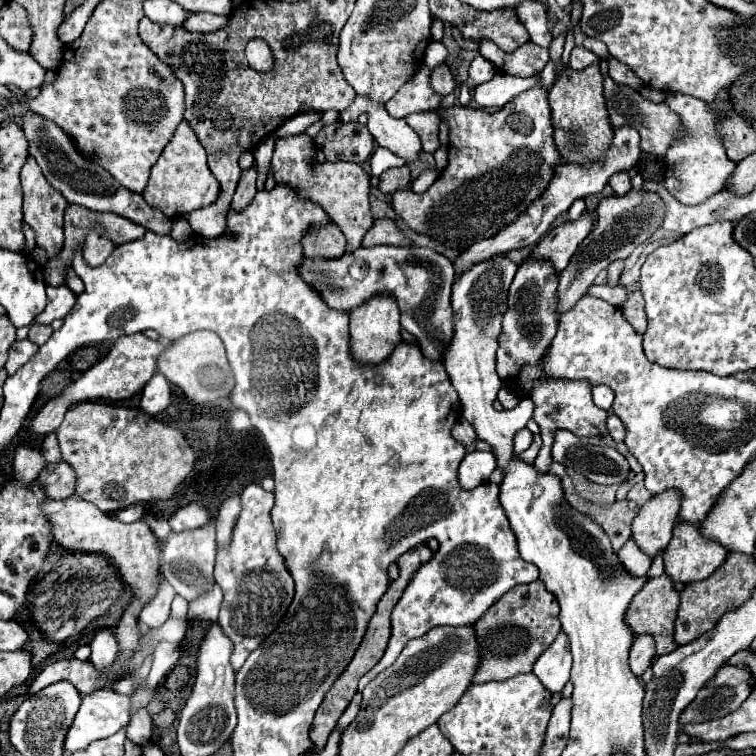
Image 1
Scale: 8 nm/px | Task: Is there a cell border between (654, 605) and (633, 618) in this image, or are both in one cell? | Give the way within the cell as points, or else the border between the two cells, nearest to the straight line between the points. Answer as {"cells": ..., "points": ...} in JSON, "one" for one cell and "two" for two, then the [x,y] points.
{"cells":"one","points":[[650,621]]}

